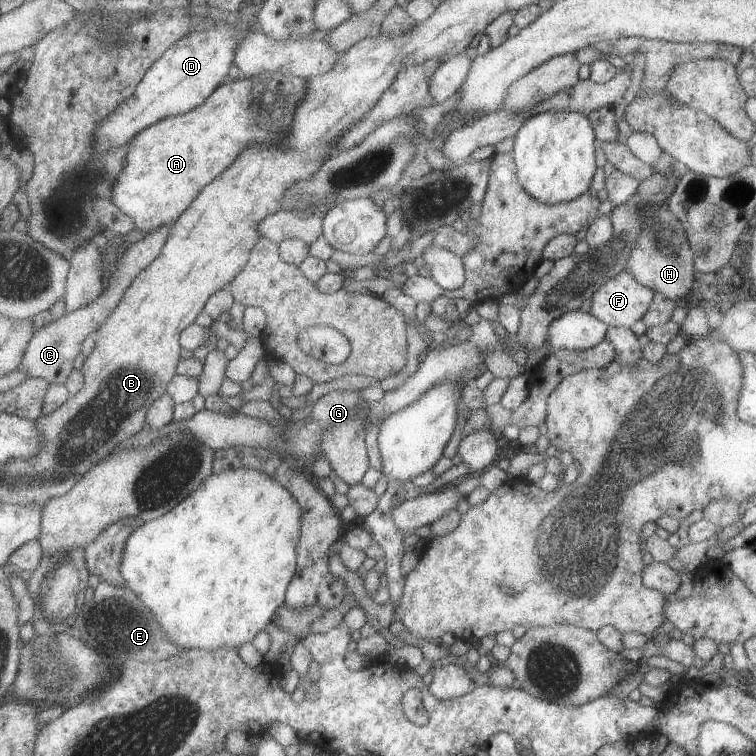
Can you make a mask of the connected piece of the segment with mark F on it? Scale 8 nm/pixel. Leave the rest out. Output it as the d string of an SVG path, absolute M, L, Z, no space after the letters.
M623 270L590 296L589 313L607 326L629 328L647 312L654 294L641 286L629 270Z

